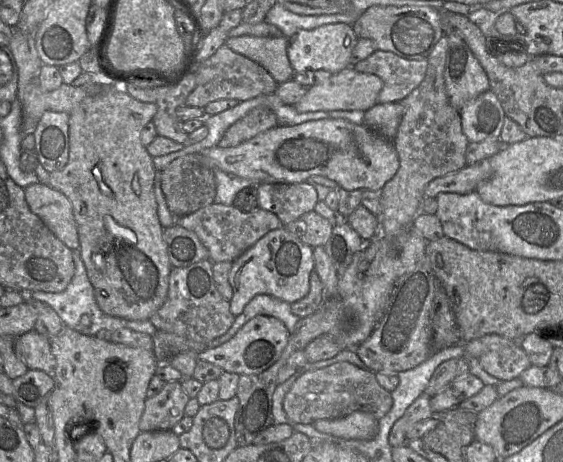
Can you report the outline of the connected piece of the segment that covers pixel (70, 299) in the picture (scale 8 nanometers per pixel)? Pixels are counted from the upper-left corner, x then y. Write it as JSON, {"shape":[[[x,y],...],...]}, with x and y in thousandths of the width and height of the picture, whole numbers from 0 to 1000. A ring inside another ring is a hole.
{"shape":[[[139,539],[128,543],[128,558],[133,578],[131,595],[121,621],[112,632],[107,634],[85,634],[76,630],[46,632],[44,639],[50,643],[50,647],[60,647],[85,660],[99,675],[99,680],[107,686],[115,706],[149,725],[169,727],[178,714],[201,716],[211,710],[227,710],[242,719],[261,723],[268,729],[275,723],[279,712],[268,697],[265,697],[265,693],[256,695],[227,693],[220,688],[194,684],[183,677],[171,656],[167,623],[155,597],[155,589]],[[149,682],[156,682],[162,688],[163,699],[158,708],[146,706],[142,697],[146,684]]]}

